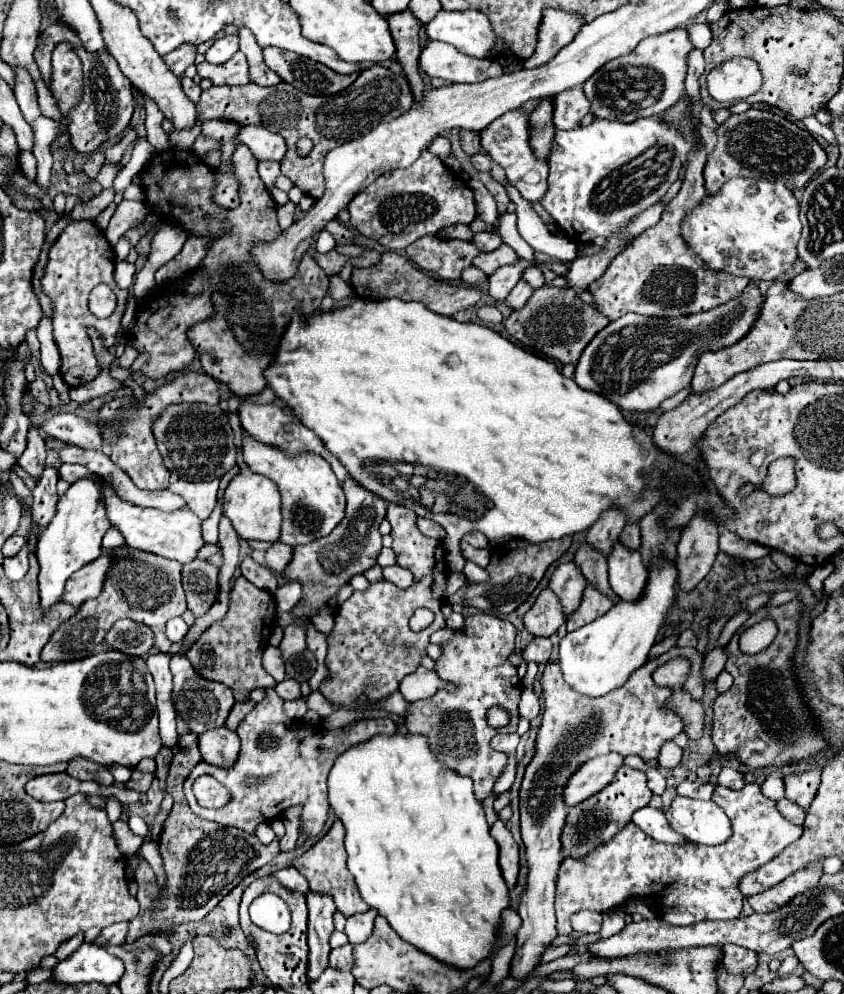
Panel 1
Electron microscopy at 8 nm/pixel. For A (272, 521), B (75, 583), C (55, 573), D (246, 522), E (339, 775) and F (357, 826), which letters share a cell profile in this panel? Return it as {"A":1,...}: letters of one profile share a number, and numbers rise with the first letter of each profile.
{"A":1,"B":2,"C":3,"D":1,"E":4,"F":4}

